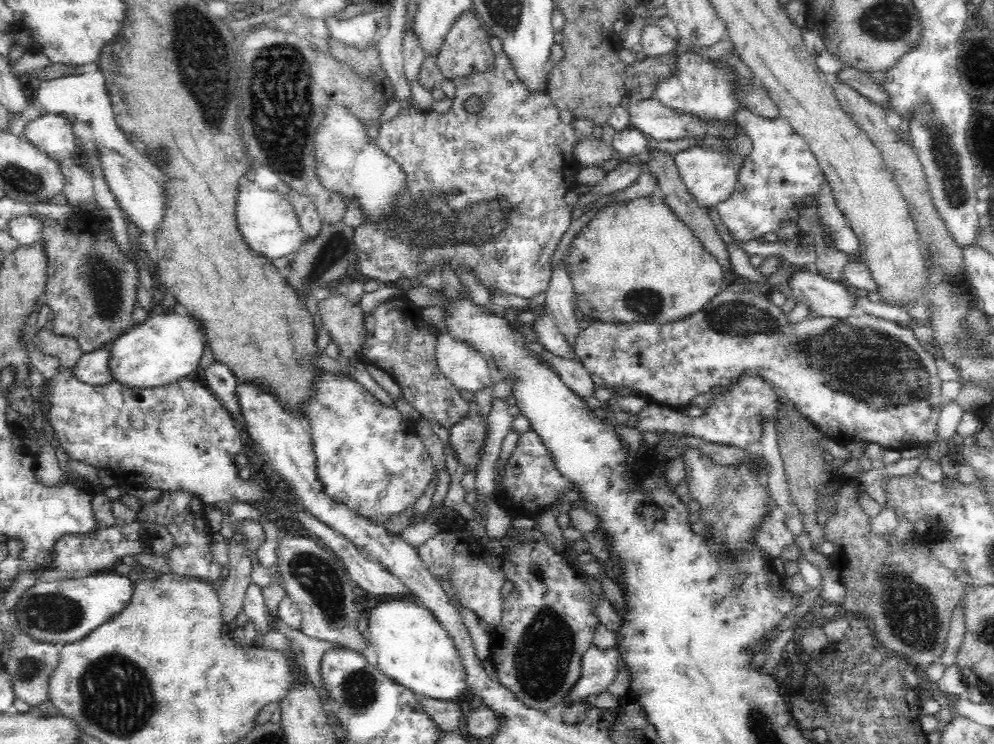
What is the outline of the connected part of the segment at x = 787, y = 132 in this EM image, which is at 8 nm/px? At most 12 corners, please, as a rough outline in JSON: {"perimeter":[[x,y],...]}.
{"perimeter":[[738,110],[753,149],[716,212],[742,248],[824,182],[784,118]]}

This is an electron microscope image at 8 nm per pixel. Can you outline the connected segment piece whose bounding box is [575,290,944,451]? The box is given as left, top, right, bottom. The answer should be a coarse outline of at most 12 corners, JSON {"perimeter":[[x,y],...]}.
{"perimeter":[[720,291],[683,320],[590,321],[596,385],[672,408],[740,373],[838,444],[934,442],[910,328],[791,322]]}

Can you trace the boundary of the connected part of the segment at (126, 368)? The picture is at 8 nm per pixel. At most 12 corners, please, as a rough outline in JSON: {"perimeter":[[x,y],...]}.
{"perimeter":[[155,309],[110,345],[115,382],[154,388],[199,368],[205,326]]}

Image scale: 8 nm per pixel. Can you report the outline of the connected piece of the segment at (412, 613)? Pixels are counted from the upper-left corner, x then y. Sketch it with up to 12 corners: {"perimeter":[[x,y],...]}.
{"perimeter":[[382,599],[366,637],[384,676],[432,700],[466,692],[454,641],[420,605]]}

